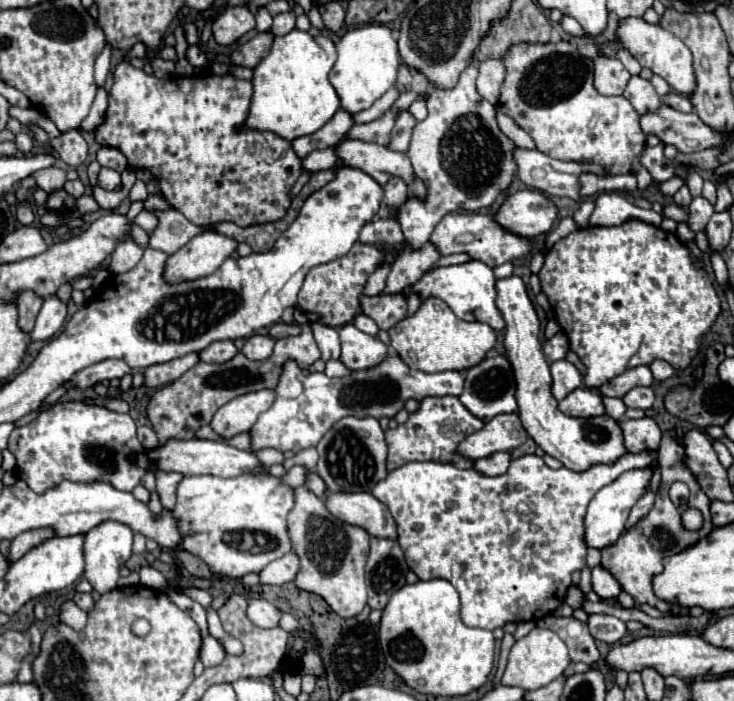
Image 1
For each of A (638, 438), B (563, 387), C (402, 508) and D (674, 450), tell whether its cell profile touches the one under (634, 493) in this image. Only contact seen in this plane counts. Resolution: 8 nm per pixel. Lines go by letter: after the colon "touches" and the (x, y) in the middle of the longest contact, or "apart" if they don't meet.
A: apart
B: apart
C: touches (596, 493)
D: touches (614, 541)

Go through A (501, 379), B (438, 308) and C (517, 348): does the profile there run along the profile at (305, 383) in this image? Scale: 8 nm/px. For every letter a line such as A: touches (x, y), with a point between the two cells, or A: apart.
A: touches (463, 384)
B: touches (425, 371)
C: apart

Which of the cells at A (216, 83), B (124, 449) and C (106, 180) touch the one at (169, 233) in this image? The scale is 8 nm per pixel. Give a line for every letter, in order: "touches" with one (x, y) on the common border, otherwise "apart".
A: touches (186, 217)
B: apart
C: apart

